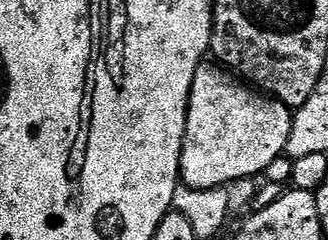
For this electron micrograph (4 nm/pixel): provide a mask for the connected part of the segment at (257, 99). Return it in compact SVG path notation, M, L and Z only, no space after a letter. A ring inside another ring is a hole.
M209 65L200 66L193 81L189 115L185 121L185 139L181 145L180 181L186 186L200 190L216 186L228 187L230 182L237 182L240 178L256 179L256 174L263 173L277 157L285 154L285 145L293 131L294 111L290 107L277 98L268 97L250 88L220 65Z

